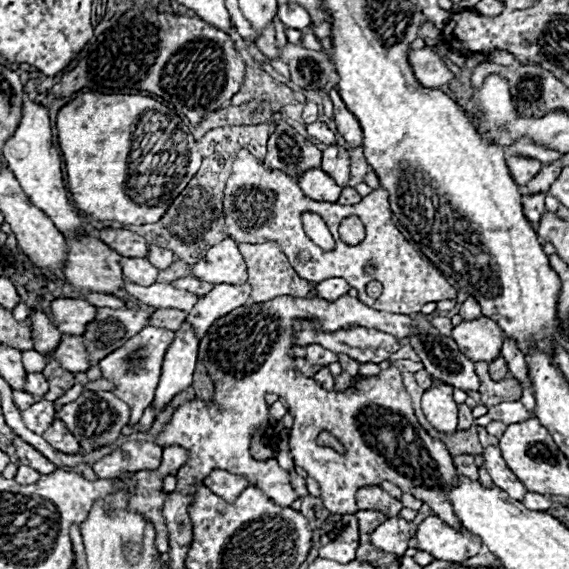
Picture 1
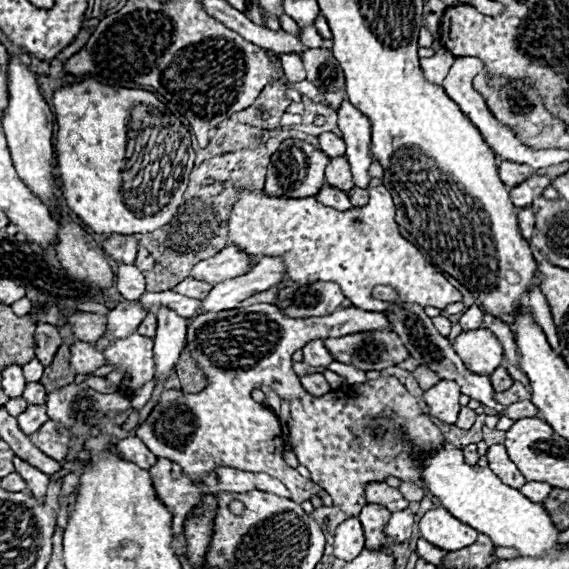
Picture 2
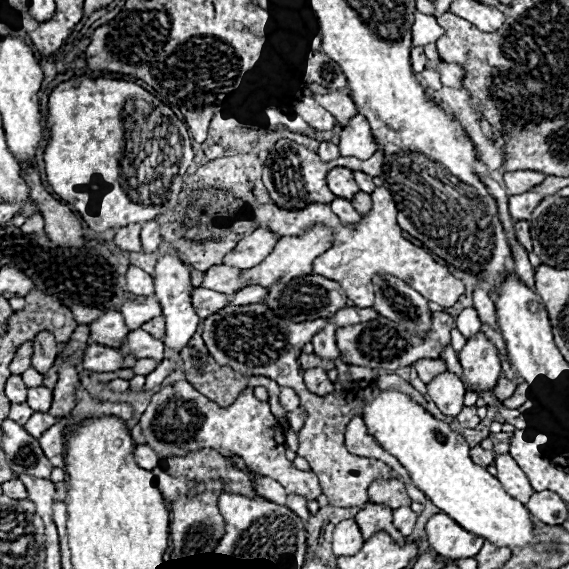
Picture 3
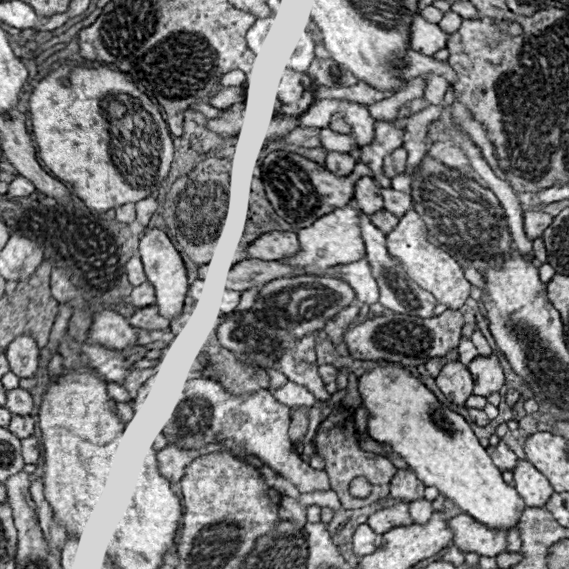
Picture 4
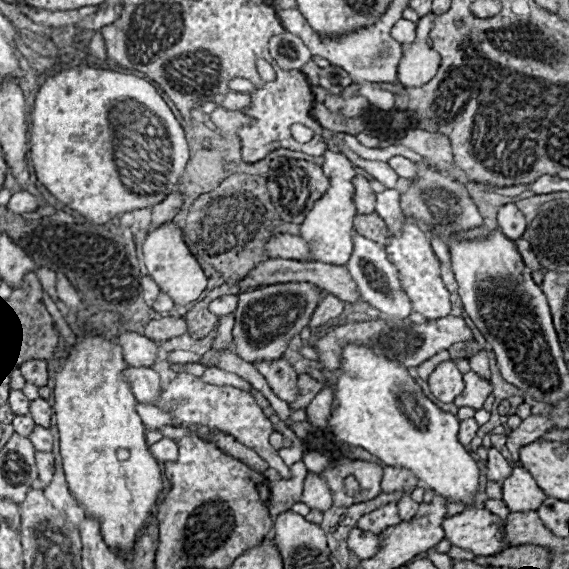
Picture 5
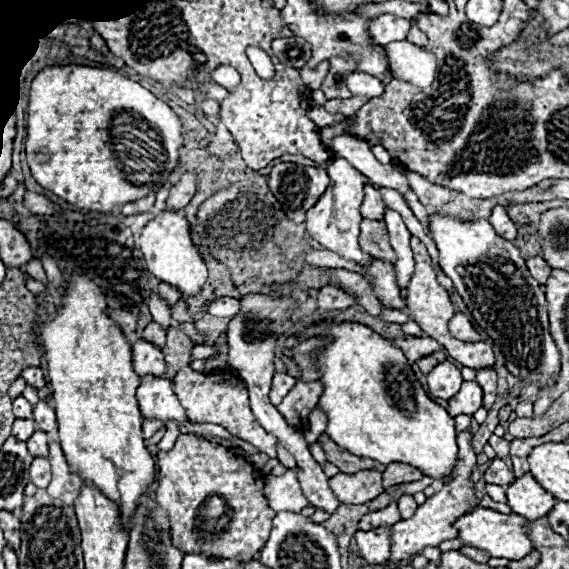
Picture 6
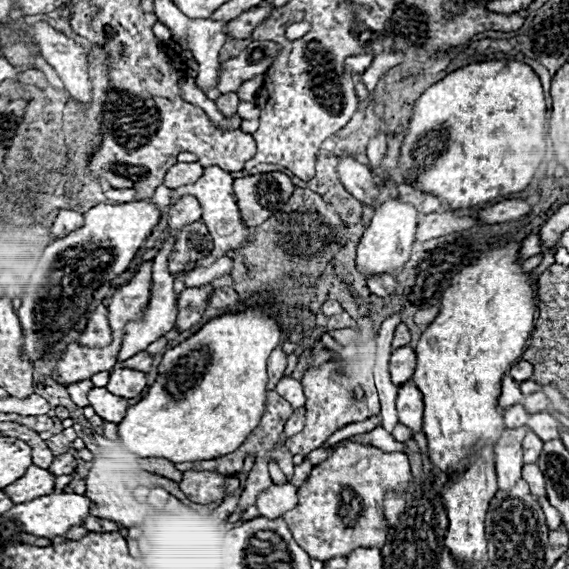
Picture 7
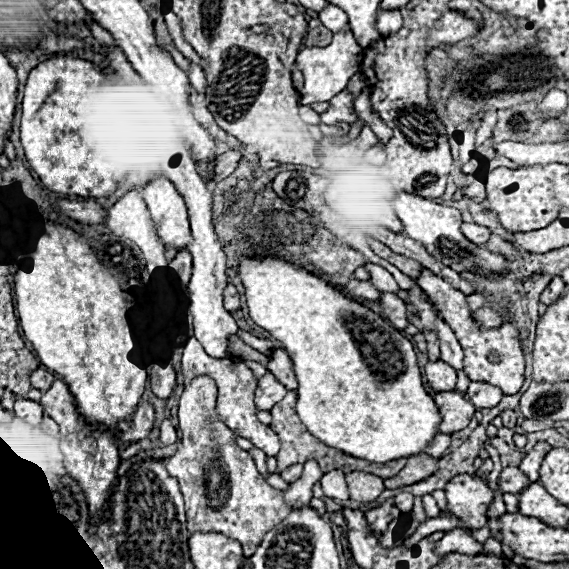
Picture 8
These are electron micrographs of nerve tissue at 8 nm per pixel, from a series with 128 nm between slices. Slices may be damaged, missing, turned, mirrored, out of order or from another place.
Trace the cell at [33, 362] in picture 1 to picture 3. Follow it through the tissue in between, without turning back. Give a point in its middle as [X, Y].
[33, 379]

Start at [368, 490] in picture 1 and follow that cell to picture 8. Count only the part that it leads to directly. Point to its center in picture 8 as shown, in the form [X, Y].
[419, 467]

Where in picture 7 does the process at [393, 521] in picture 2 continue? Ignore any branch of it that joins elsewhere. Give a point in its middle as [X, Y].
[157, 496]

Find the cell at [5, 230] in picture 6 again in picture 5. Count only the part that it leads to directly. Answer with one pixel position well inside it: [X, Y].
[13, 265]

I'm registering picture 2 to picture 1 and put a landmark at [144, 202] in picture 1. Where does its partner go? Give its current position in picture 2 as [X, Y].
[140, 212]

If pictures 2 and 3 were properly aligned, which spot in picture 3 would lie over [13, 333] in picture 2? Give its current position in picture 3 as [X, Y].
[15, 332]

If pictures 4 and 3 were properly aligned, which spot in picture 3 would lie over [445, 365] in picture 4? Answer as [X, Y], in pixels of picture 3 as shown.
[435, 370]

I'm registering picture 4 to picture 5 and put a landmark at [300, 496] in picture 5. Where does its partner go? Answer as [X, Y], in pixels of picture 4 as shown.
[313, 499]

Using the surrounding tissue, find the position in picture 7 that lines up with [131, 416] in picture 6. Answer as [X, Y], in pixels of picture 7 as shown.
[429, 412]

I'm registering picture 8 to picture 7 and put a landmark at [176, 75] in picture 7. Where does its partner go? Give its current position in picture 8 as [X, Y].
[386, 71]

